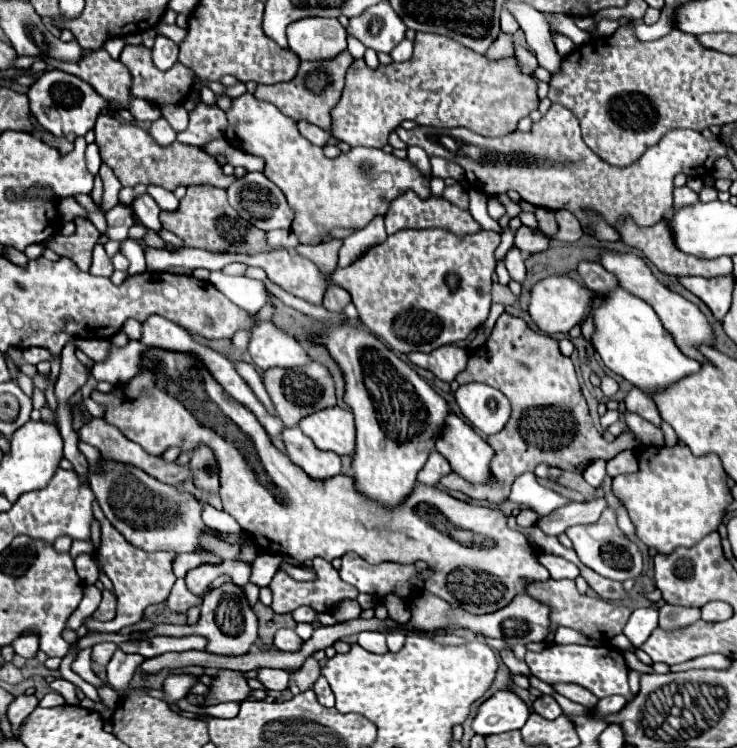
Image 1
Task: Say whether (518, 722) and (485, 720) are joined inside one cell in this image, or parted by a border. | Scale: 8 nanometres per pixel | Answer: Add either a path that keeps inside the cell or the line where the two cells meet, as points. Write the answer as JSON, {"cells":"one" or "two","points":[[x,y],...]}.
{"cells":"one","points":[[497,712],[487,713]]}

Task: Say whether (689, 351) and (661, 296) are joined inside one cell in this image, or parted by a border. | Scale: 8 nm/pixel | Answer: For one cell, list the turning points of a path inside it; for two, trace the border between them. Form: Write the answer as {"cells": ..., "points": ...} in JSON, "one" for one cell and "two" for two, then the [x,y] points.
{"cells":"one","points":[[676,324]]}

